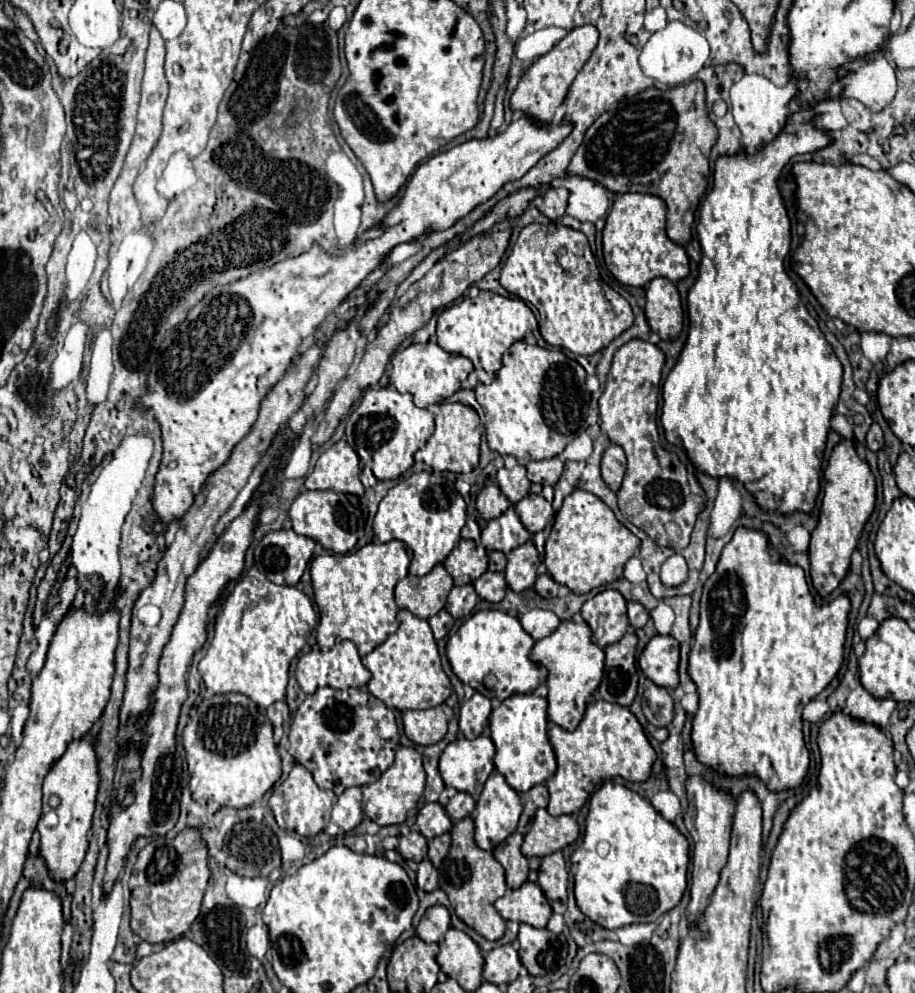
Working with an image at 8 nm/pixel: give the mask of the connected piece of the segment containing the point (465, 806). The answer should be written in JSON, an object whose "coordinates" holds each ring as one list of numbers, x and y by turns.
{"coordinates":[[456,793,450,803,446,805,446,813,454,819,454,821,460,821,464,817,470,817,472,811,476,807,476,801,472,799,472,795,468,793]]}

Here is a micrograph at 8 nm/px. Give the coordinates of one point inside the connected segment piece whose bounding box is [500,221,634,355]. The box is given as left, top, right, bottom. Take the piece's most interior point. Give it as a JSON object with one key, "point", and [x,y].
{"point":[551,266]}

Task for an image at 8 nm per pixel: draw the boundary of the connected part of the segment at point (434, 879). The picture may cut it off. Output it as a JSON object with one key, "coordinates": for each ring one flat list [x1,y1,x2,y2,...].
{"coordinates":[[424,859,420,865,418,865,418,871,416,871,416,883,422,891,434,891,438,887,438,873,434,869,434,865]]}

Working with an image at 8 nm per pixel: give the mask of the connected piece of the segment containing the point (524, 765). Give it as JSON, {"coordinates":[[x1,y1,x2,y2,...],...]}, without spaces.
{"coordinates":[[534,693,514,695,502,701,490,715,490,737,496,745,494,765,504,775,506,783,516,791,528,791,538,783,546,783,556,771,556,757,548,741,546,699]]}

